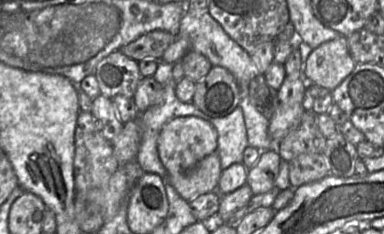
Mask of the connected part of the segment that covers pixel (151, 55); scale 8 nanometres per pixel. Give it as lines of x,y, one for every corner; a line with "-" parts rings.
155,30
140,36
137,40
122,47
119,51
139,62
144,59
160,61
165,50
176,40
176,36
161,30

